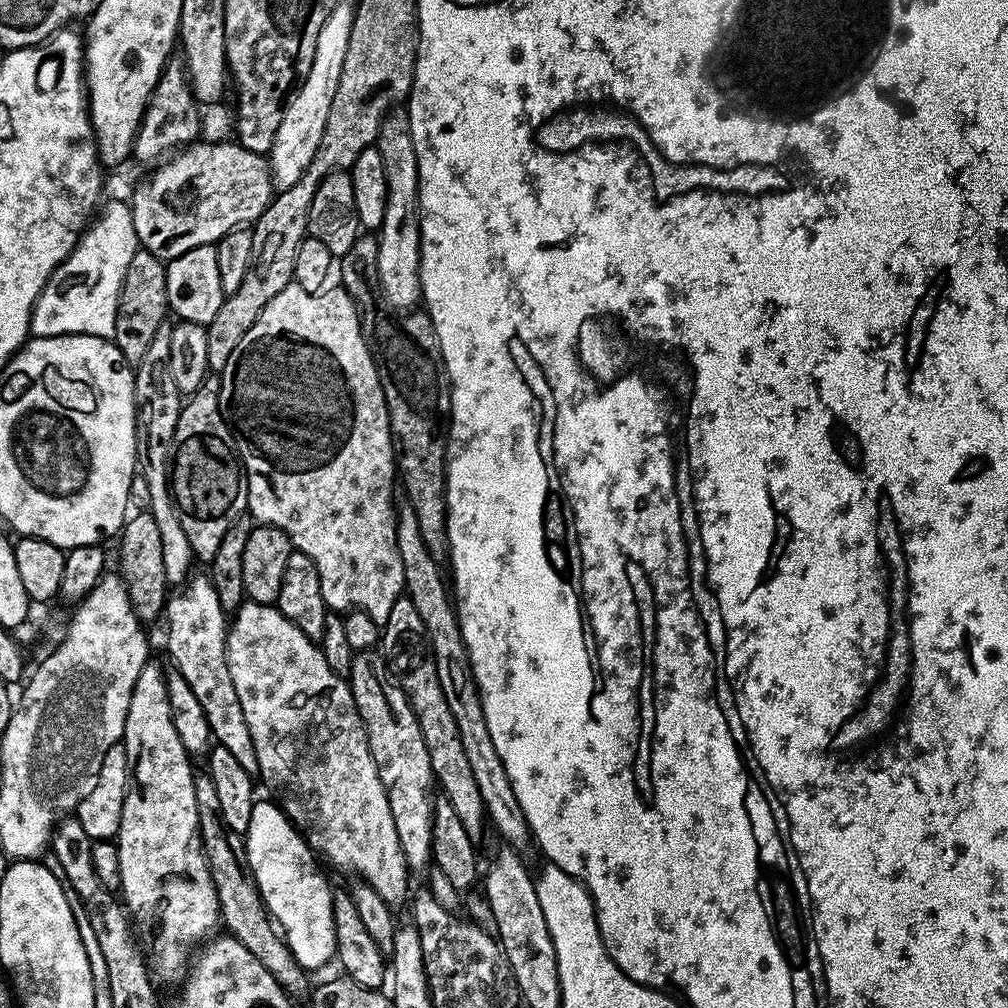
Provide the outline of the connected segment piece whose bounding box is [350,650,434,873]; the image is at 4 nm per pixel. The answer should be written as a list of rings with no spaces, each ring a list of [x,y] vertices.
[[[369,650],[353,655],[350,683],[374,766],[378,766],[378,778],[382,778],[382,786],[386,790],[390,814],[394,814],[394,830],[398,830],[404,863],[413,873],[423,873],[432,864],[434,777],[428,747],[426,742],[422,742],[418,718],[396,675],[389,670],[388,661],[379,651]]]

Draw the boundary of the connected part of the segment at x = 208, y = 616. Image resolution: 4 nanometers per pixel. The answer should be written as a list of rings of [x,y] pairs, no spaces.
[[[193,575],[183,587],[169,595],[162,616],[165,621],[168,619],[168,656],[172,659],[171,667],[180,672],[186,682],[190,682],[194,698],[198,698],[202,711],[206,713],[212,740],[219,747],[230,750],[230,754],[234,754],[234,762],[240,763],[242,770],[250,774],[259,773],[254,738],[250,738],[250,726],[246,726],[246,714],[242,714],[242,706],[238,702],[234,682],[230,682],[230,670],[226,662],[229,621],[222,602],[218,602],[218,594],[211,579],[207,575]]]

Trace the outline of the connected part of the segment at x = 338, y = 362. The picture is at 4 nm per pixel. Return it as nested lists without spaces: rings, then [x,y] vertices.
[[[295,282],[286,286],[286,290],[282,290],[282,294],[274,294],[274,298],[270,298],[270,302],[266,302],[266,310],[262,310],[262,314],[258,314],[258,322],[254,322],[254,326],[250,326],[250,330],[246,330],[246,334],[242,334],[242,342],[238,342],[238,346],[234,346],[234,354],[230,354],[230,359],[226,361],[226,366],[218,373],[220,377],[220,393],[218,393],[218,406],[222,418],[228,424],[230,434],[236,443],[236,450],[240,453],[240,463],[244,465],[244,470],[248,478],[248,507],[253,521],[256,524],[269,524],[278,530],[282,530],[290,538],[293,549],[302,554],[306,554],[314,562],[314,566],[318,566],[318,582],[322,582],[322,598],[329,609],[336,614],[344,614],[349,610],[357,608],[366,614],[370,614],[370,618],[374,618],[374,622],[384,625],[386,618],[390,618],[390,606],[394,606],[394,602],[398,602],[398,598],[404,592],[404,575],[402,574],[402,558],[398,558],[398,538],[396,537],[396,510],[397,501],[392,501],[392,495],[398,492],[398,465],[395,461],[396,450],[392,439],[392,431],[390,430],[390,418],[388,417],[388,407],[386,406],[386,398],[384,391],[380,385],[380,375],[376,369],[376,363],[372,361],[372,351],[368,349],[368,342],[364,339],[364,331],[360,325],[360,309],[352,300],[352,295],[345,292],[343,287],[332,286],[320,293],[319,296],[314,294],[306,294],[306,290],[302,290],[302,286],[298,286]]]

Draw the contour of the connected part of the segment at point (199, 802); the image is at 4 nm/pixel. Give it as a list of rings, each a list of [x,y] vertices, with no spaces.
[[[200,774],[194,782],[194,802],[198,806],[198,826],[200,827],[200,845],[204,847],[204,857],[210,870],[210,878],[214,882],[214,890],[218,894],[220,919],[223,927],[270,970],[272,977],[278,981],[289,997],[307,997],[310,992],[309,973],[294,958],[288,949],[283,935],[278,931],[273,919],[260,897],[258,886],[254,882],[254,874],[250,870],[248,851],[244,845],[244,836],[230,830],[226,826],[226,818],[222,818],[222,805],[218,799],[218,790],[214,787],[211,776]]]

